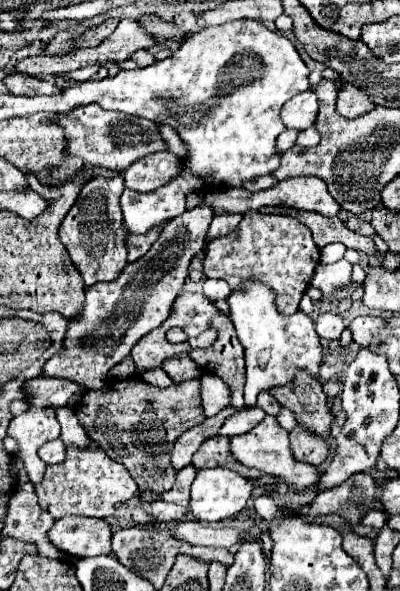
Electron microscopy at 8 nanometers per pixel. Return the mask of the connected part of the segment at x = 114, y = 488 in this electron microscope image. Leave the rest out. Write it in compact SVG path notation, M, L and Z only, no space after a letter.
M68 446L66 450L66 460L56 466L46 466L44 480L34 486L40 508L50 512L54 520L64 516L110 518L118 502L126 502L138 492L138 484L132 480L128 470L108 458L98 446L88 446L84 450Z

